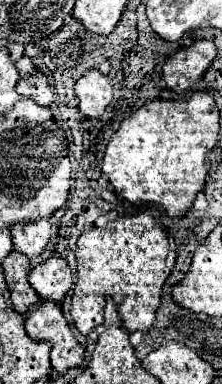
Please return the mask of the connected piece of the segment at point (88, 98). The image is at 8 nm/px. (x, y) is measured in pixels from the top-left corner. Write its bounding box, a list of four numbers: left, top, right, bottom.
[75,69,113,119]

